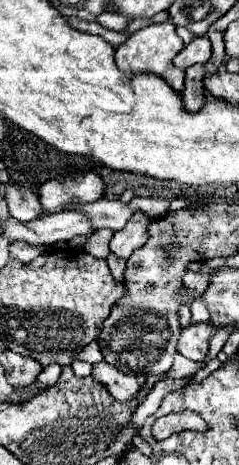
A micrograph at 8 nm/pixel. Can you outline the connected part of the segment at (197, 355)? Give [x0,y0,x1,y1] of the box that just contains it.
[177,322,223,362]

